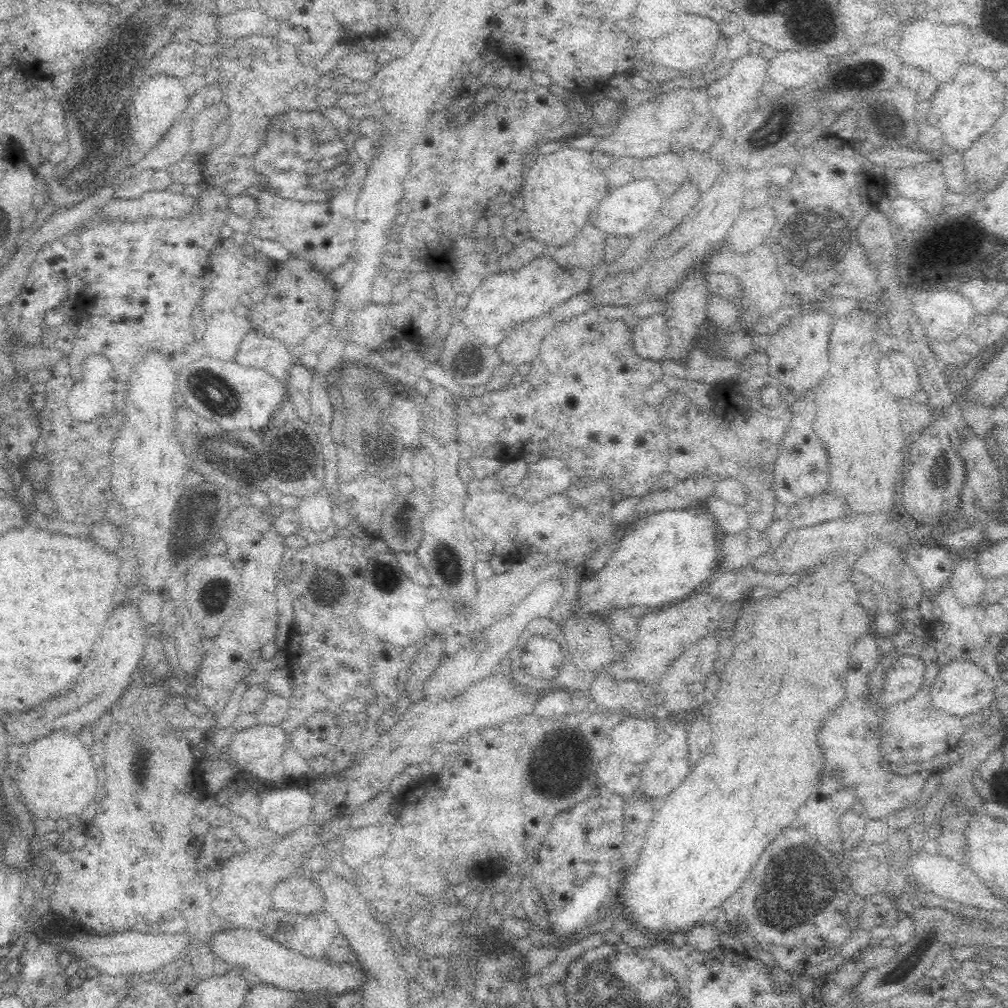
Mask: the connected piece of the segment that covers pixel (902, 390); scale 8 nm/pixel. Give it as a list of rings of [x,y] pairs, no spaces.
[[[892,354],[886,358],[886,362],[880,361],[877,361],[876,370],[882,380],[882,386],[896,396],[910,399],[910,396],[920,388],[918,372],[910,366],[910,362],[906,362],[902,354]]]

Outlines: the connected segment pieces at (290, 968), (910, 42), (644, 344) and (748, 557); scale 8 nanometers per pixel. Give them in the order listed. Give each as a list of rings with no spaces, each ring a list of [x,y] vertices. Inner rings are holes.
[[[234,928],[234,932],[224,932],[224,934],[218,934],[218,936],[210,936],[210,938],[213,937],[212,950],[224,962],[242,964],[250,971],[260,975],[262,977],[261,982],[278,985],[280,988],[288,989],[291,992],[297,990],[313,992],[323,988],[330,989],[332,993],[338,994],[356,992],[365,977],[353,960],[347,960],[342,964],[333,964],[331,960],[326,958],[316,960],[300,956],[300,962],[298,962],[298,954],[294,954],[290,950],[284,950],[281,944],[247,928],[242,928],[242,930]]]
[[[914,20],[900,34],[898,58],[908,66],[928,70],[938,82],[948,82],[948,80],[954,80],[954,76],[958,74],[960,66],[966,62],[966,56],[968,56],[966,54],[968,46],[956,44],[956,40],[964,40],[964,44],[970,44],[968,42],[970,32],[962,24],[942,26],[942,24],[934,24],[934,22],[928,22],[928,20]]]
[[[654,312],[639,321],[634,332],[640,332],[640,340],[631,340],[634,354],[642,360],[662,361],[669,344],[669,336],[662,312]]]
[[[750,527],[744,532],[722,534],[720,540],[720,564],[726,572],[753,568],[754,560],[770,550],[767,535]]]

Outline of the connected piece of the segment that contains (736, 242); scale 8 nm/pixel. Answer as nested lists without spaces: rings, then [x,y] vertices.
[[[768,206],[742,212],[738,214],[734,226],[728,230],[726,242],[732,246],[734,252],[744,254],[762,244],[762,240],[770,234],[772,224],[774,224],[774,212]]]

